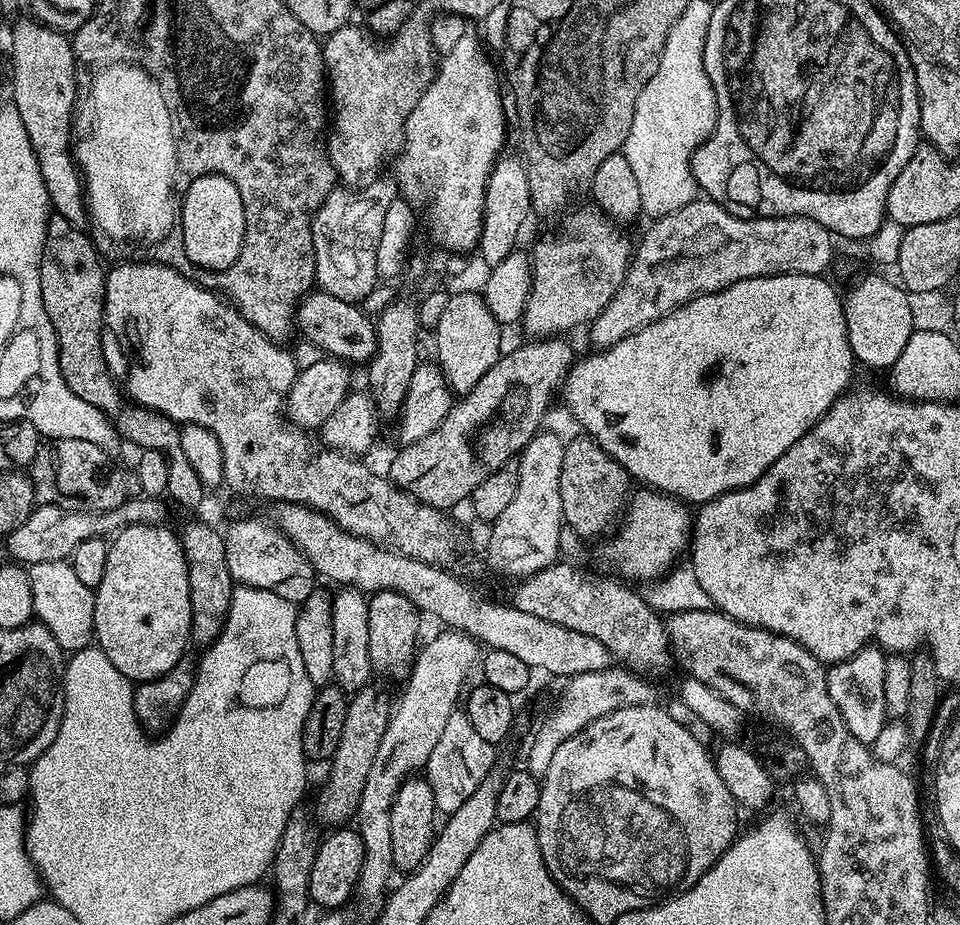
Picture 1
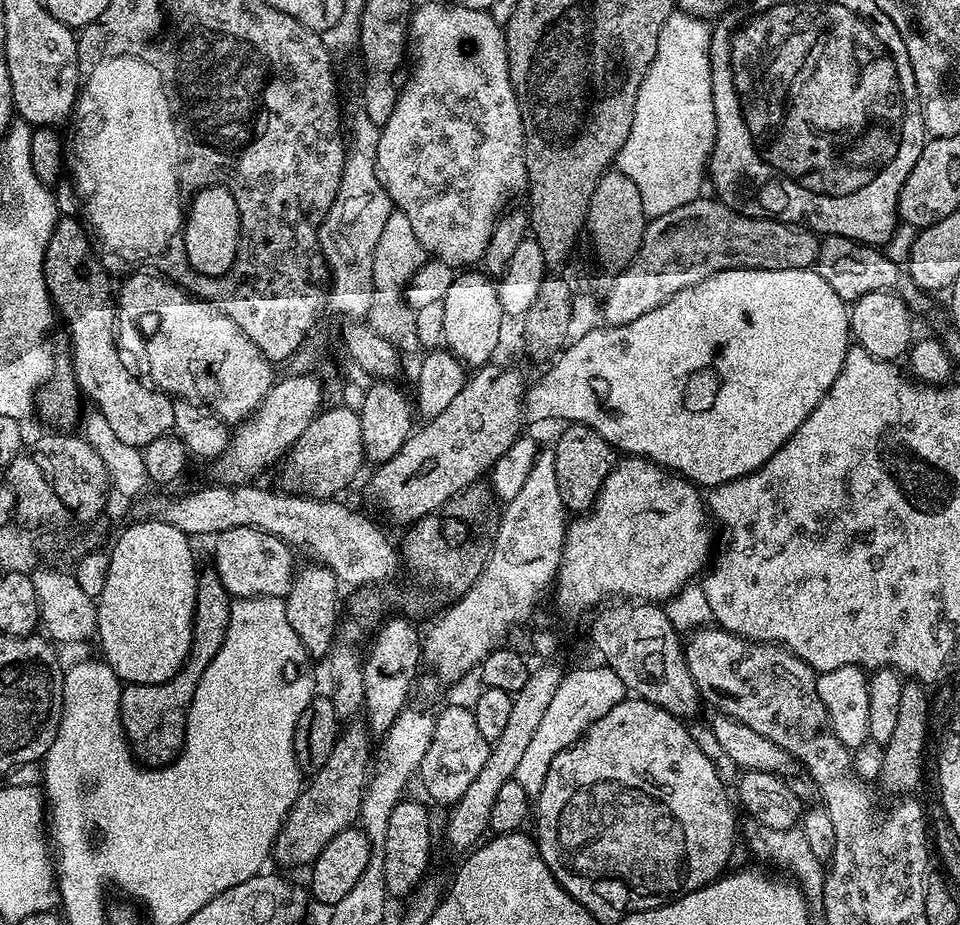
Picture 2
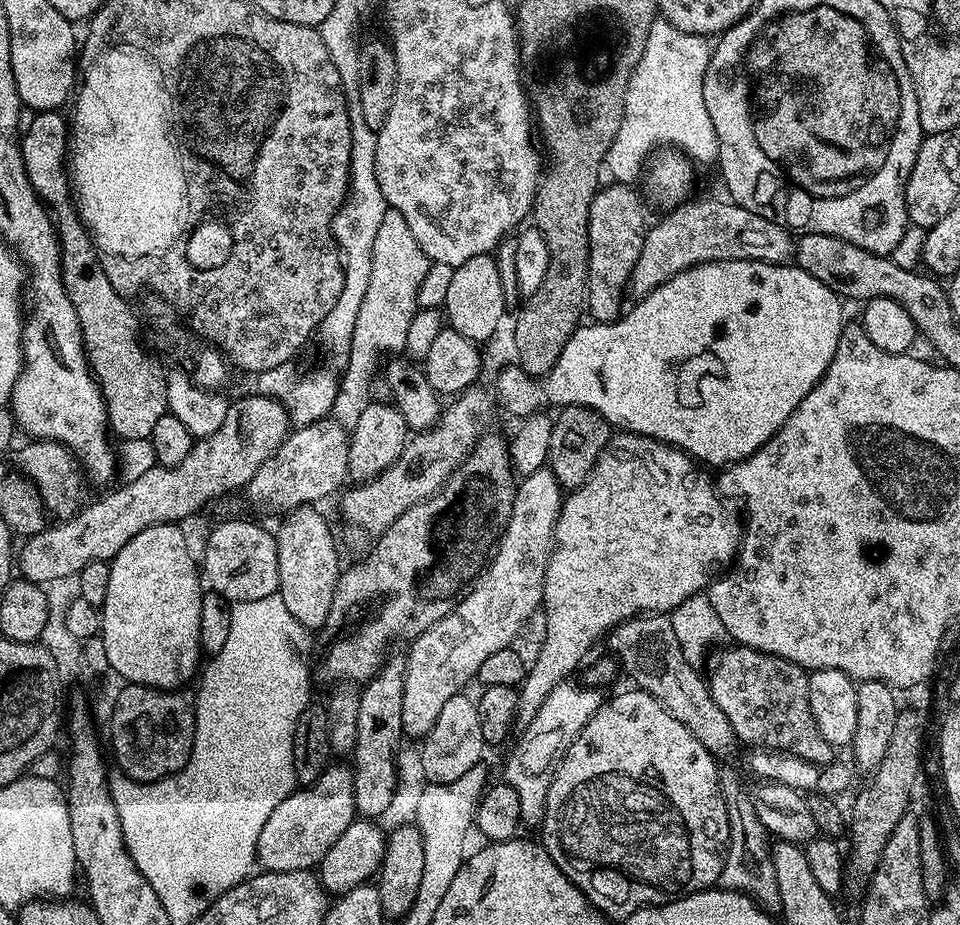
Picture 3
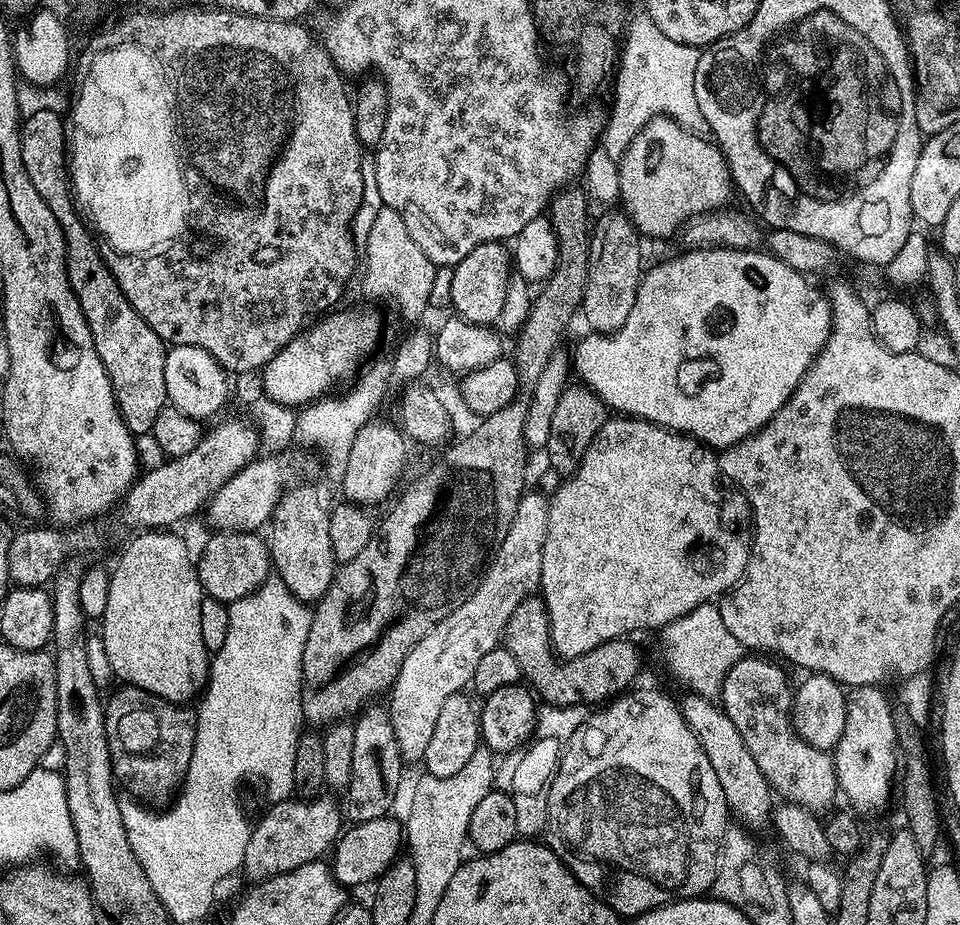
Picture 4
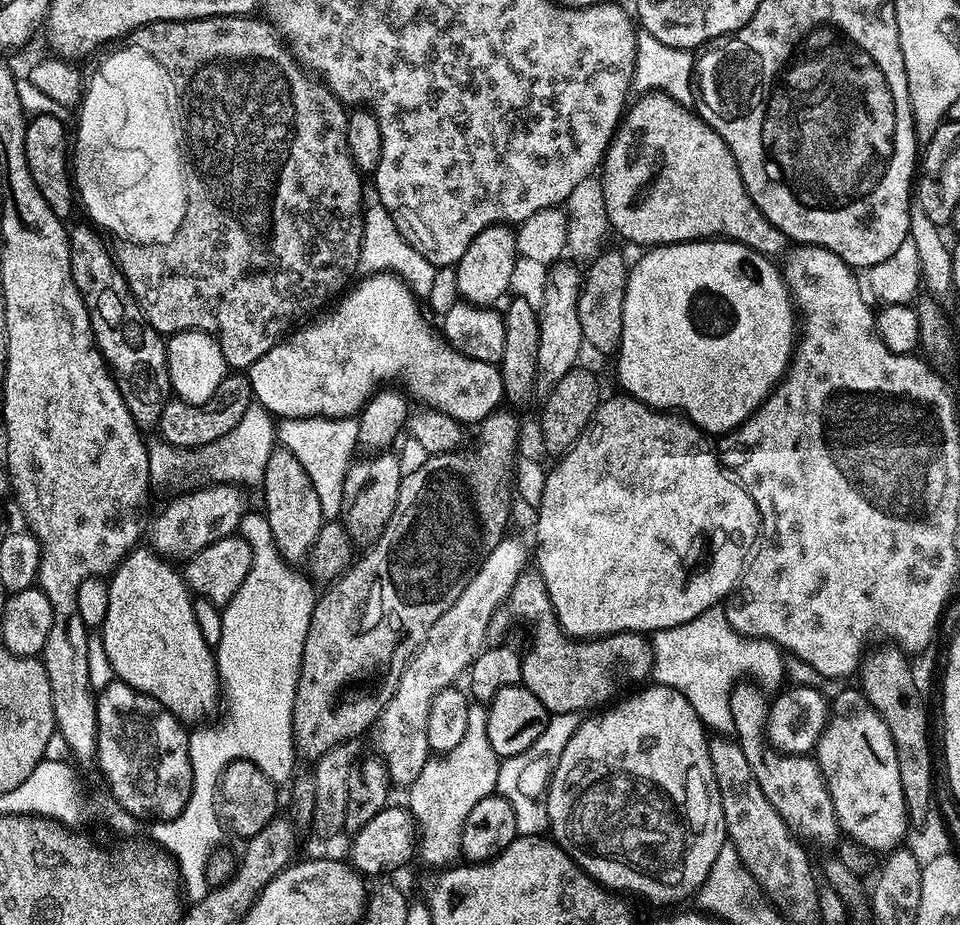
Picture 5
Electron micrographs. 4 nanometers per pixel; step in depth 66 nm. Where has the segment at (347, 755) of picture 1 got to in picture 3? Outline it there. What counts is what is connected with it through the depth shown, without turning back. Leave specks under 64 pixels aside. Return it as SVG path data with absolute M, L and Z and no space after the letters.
M333 763L318 778L318 782L294 790L266 818L262 834L258 834L256 863L266 872L306 872L315 869L320 860L338 842L358 813L354 806L352 768L347 763Z

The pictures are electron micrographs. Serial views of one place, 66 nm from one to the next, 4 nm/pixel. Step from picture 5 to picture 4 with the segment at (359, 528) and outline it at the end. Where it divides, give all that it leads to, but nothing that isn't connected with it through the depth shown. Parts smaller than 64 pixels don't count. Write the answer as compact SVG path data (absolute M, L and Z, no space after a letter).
M373 418L369 420L366 426L362 426L362 430L358 430L358 434L354 438L354 446L350 446L350 458L346 458L346 470L342 481L342 487L344 487L343 499L349 504L361 506L380 504L392 491L394 491L393 493L397 491L396 483L400 480L400 471L404 468L404 455L407 454L409 445L406 443L404 433L395 423L387 424L386 421L380 419Z

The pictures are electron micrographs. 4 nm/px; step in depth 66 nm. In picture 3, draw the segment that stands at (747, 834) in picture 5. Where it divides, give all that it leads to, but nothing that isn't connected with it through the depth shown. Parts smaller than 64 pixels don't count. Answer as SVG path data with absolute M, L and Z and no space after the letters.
M641 614L622 622L611 629L606 637L606 645L617 665L630 676L641 691L648 692L663 705L670 715L686 726L698 742L722 760L732 755L738 739L724 711L716 704L707 679L700 676L699 669L686 660L669 617L664 614Z

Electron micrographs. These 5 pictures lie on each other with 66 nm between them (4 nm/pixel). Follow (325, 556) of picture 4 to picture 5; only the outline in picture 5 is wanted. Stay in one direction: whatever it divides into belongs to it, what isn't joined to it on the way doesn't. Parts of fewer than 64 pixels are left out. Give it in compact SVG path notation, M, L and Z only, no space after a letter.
M283 446L273 448L266 462L262 489L264 488L263 511L270 522L270 534L274 534L276 549L288 562L295 562L311 553L314 542L318 538L318 530L326 523L322 514L322 506L318 503L318 494L314 490L314 482L302 470L302 462L290 454Z

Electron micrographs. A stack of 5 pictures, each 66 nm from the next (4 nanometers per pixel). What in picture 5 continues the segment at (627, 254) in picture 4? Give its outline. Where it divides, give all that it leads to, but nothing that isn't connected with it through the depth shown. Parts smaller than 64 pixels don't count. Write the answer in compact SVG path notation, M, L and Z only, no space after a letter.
M604 250L590 261L587 268L582 276L580 297L576 303L584 344L597 348L600 352L612 354L619 349L622 338L622 314L626 302L630 265L624 260L623 251Z

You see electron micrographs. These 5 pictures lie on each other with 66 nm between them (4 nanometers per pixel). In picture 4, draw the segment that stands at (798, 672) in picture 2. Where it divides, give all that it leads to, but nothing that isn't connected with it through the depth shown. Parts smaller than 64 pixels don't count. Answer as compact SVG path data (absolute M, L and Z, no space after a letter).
M762 656L739 659L722 681L720 706L738 729L777 797L780 795L783 801L808 807L814 812L827 811L836 796L838 798L835 761L829 753L810 746L797 735L792 724L794 688L783 670L774 663Z

